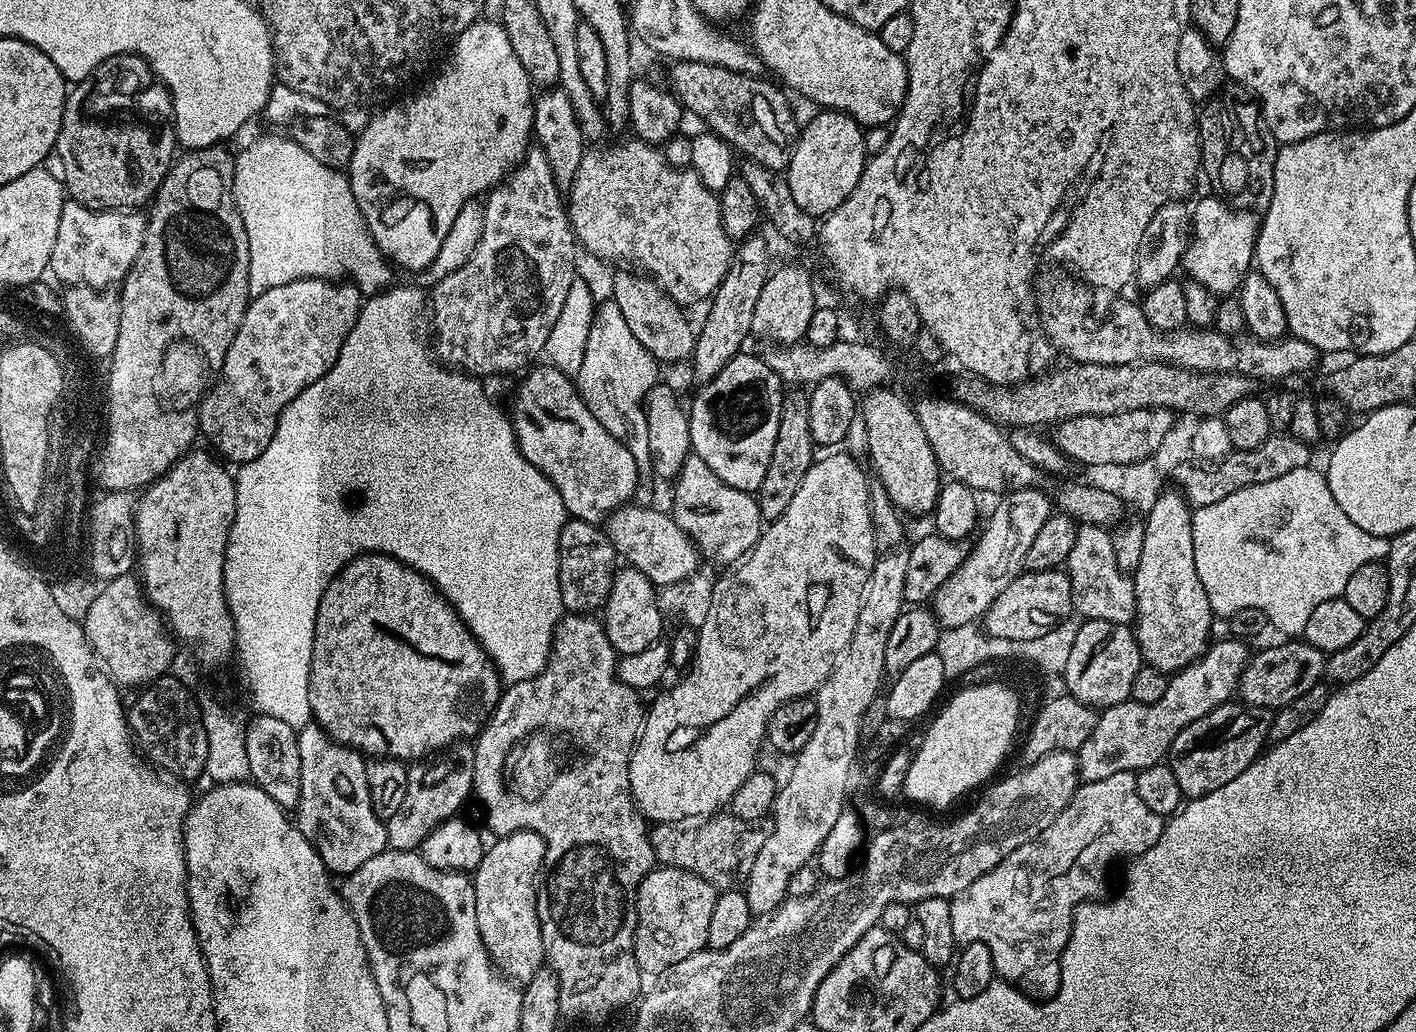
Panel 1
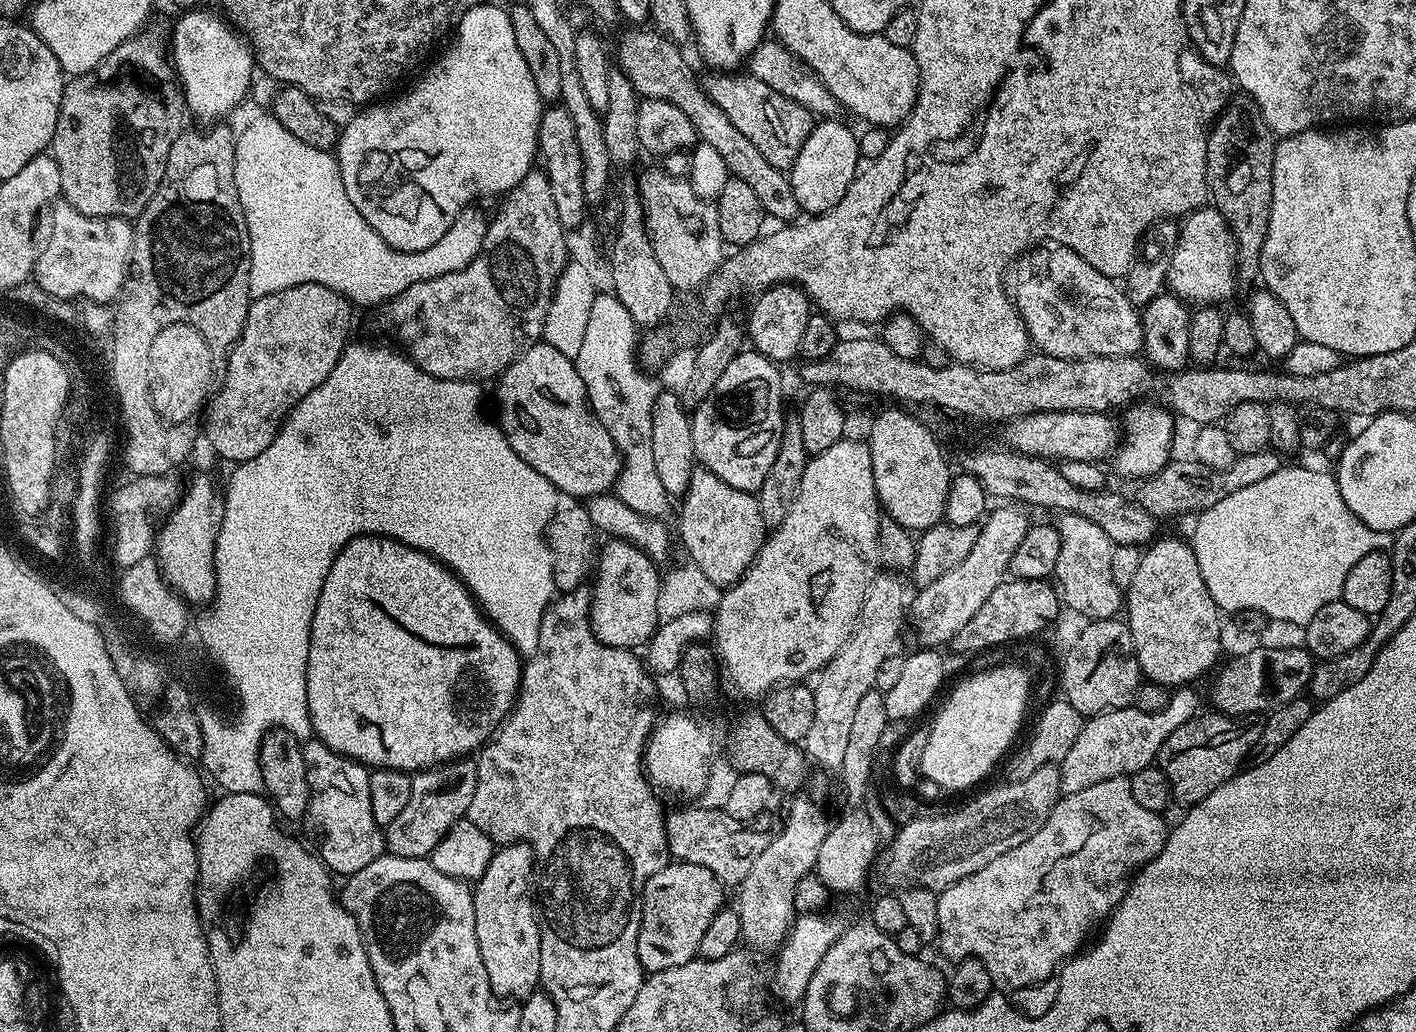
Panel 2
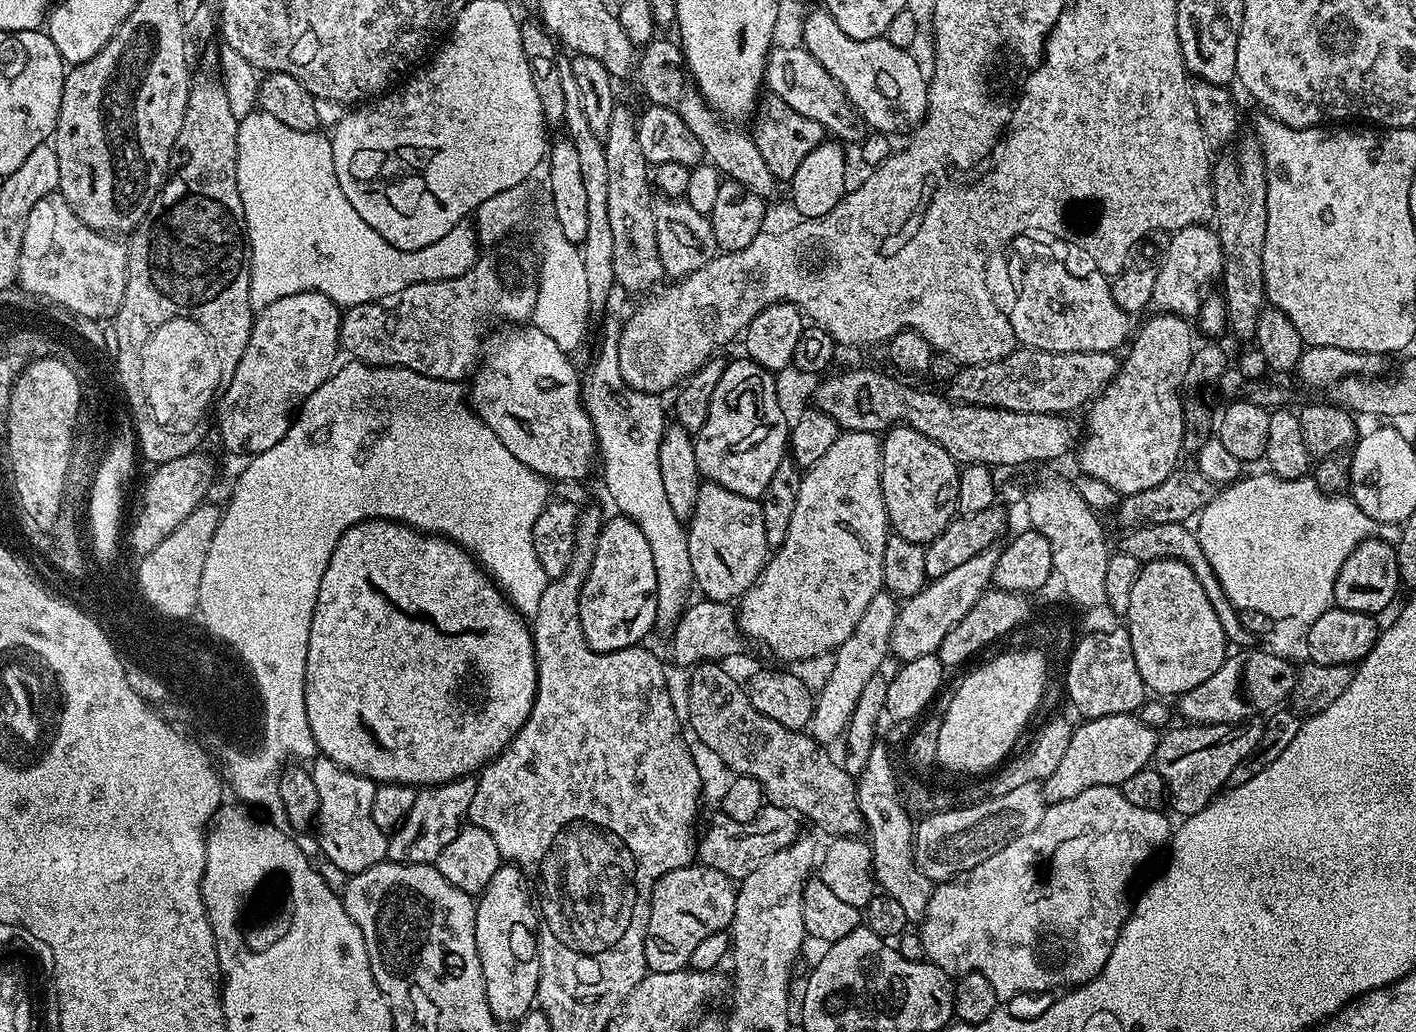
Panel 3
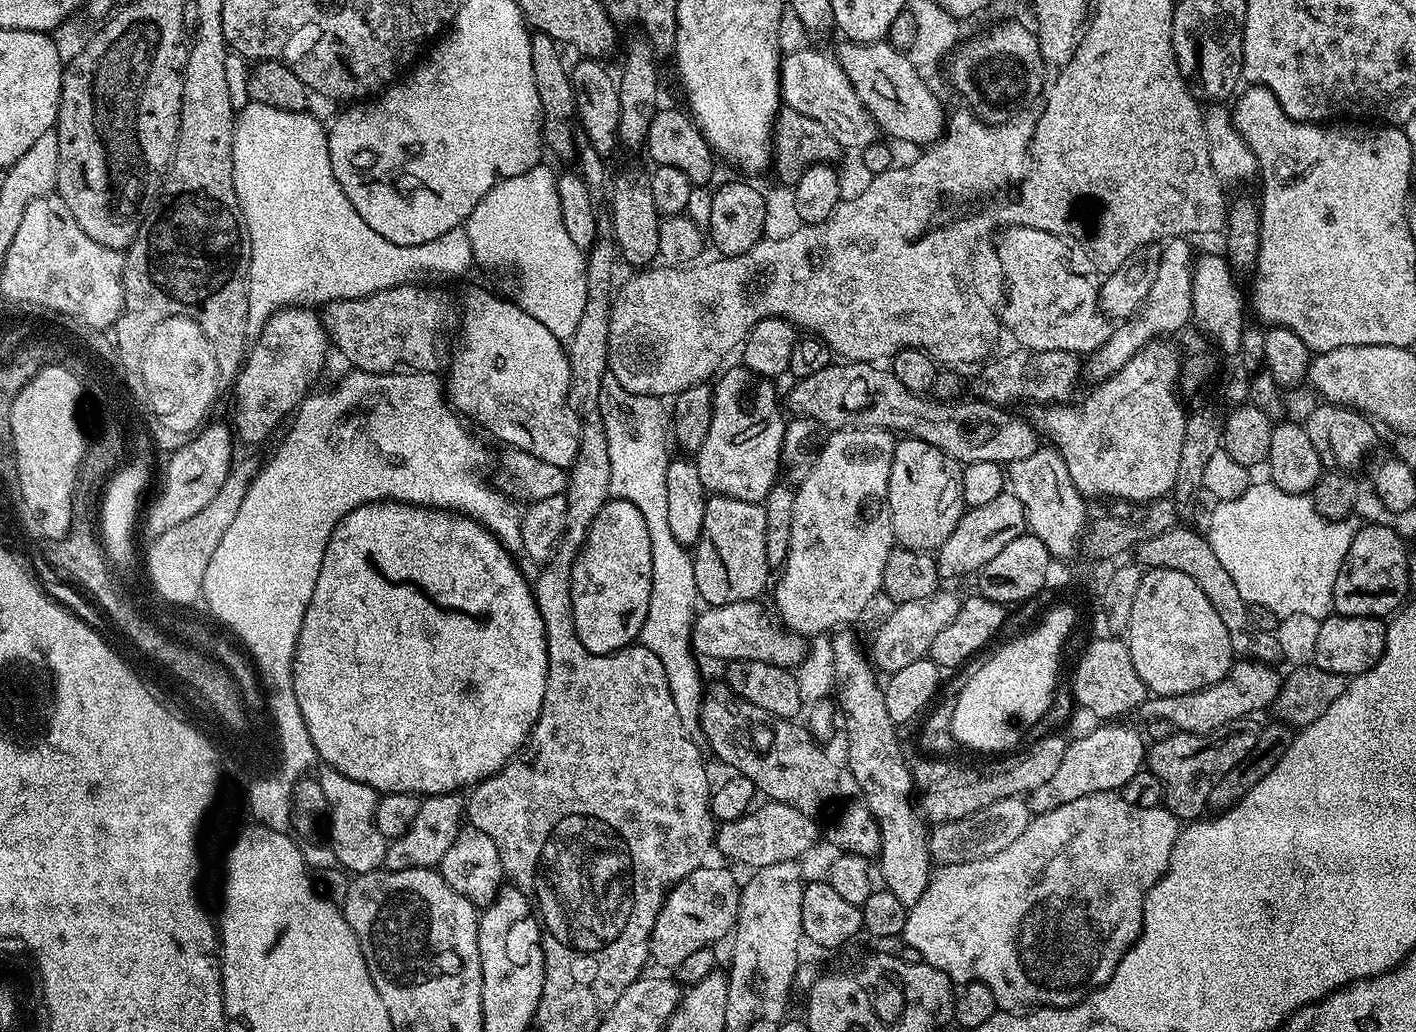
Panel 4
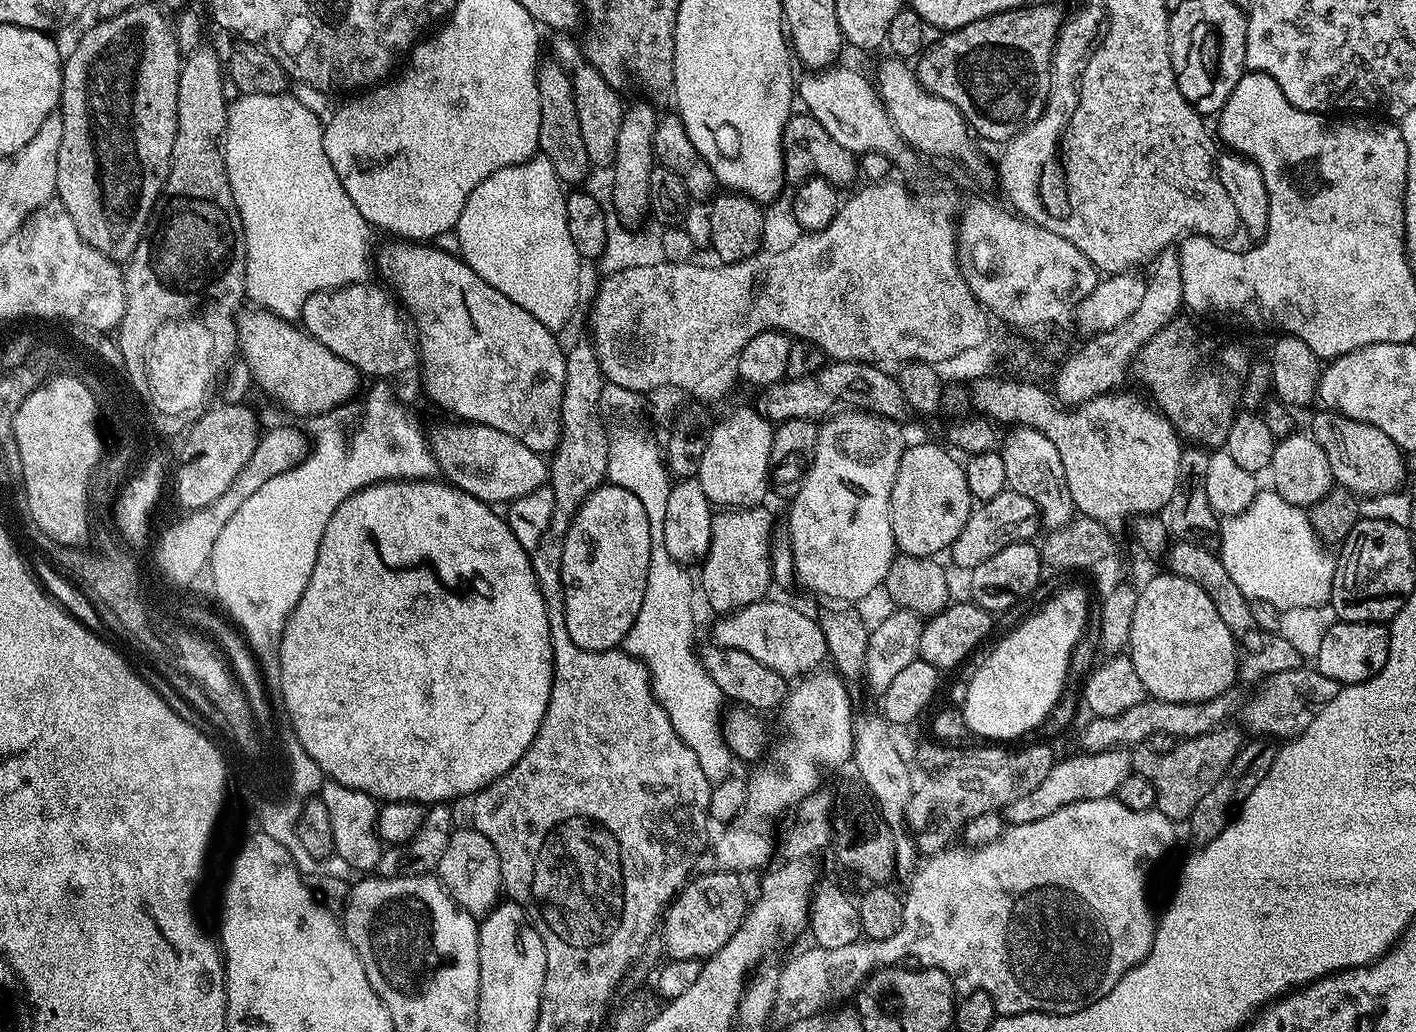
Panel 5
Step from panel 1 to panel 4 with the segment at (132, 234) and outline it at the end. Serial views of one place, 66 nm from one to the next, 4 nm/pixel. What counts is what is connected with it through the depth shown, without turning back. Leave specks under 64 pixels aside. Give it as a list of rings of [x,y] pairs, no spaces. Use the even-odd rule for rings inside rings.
[[[60,195],[39,196],[26,206],[26,214],[22,214],[22,222],[18,225],[18,234],[14,234],[14,242],[6,254],[4,290],[17,299],[34,300],[84,316],[92,324],[114,323],[124,309],[124,257],[121,249],[107,248],[102,246],[102,242],[94,242],[94,238],[86,235],[82,226],[74,222],[70,206],[62,202]]]

